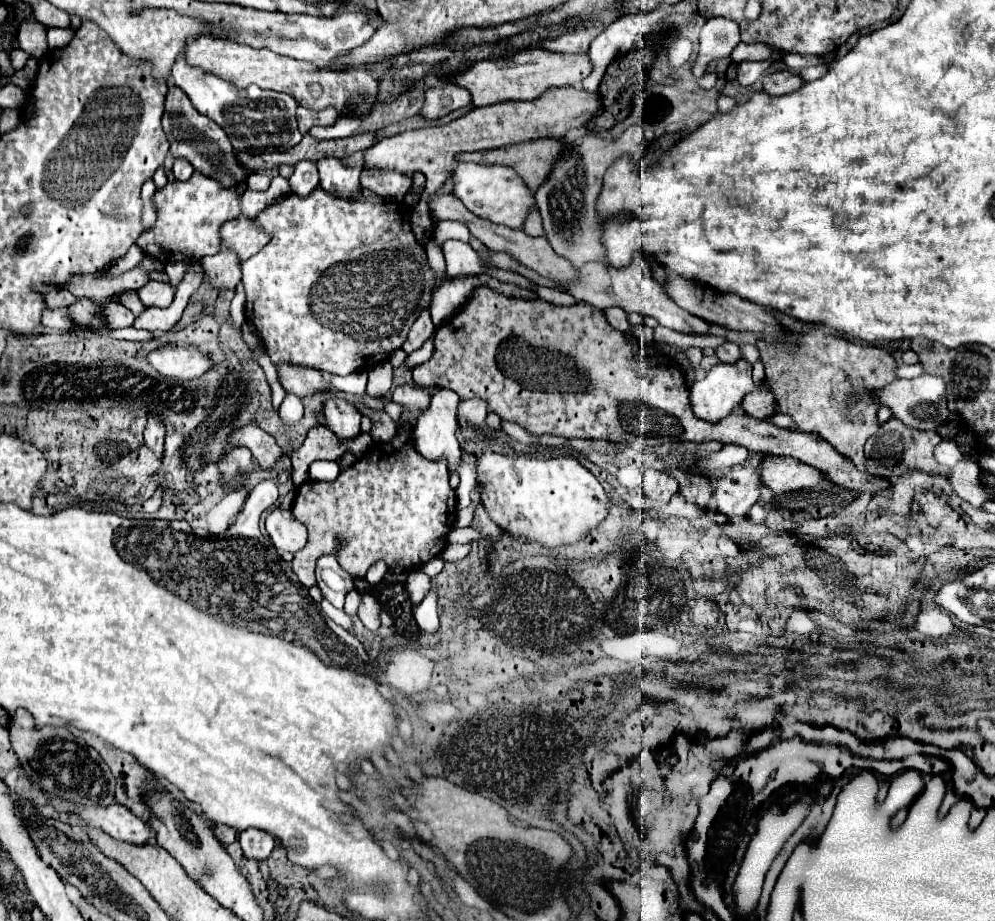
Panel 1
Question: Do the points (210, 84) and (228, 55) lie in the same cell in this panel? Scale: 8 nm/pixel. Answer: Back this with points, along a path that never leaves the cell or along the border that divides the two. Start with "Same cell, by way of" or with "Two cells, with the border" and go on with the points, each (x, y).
Two cells, with the border (190, 65), (214, 73), (214, 75), (218, 75), (219, 78), (225, 79), (228, 83), (234, 84), (237, 88), (241, 88)

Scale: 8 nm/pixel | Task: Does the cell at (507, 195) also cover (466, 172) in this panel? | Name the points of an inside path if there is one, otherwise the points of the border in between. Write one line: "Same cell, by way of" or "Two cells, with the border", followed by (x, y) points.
Same cell, by way of (500, 185)

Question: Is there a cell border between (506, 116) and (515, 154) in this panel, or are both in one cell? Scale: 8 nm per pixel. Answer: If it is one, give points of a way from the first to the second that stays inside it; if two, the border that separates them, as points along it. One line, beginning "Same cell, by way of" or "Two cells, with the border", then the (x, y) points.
Two cells, with the border (457, 162), (457, 156), (462, 153), (489, 151), (547, 138), (562, 140)

